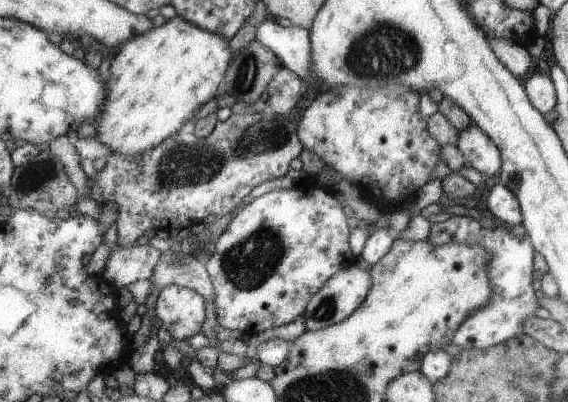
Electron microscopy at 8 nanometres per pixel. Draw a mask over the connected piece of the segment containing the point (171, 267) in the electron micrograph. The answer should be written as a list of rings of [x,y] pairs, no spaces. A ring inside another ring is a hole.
[[[167,250],[163,252],[161,261],[153,278],[150,279],[151,284],[157,285],[161,290],[171,284],[177,284],[177,286],[195,290],[207,302],[215,303],[217,290],[215,290],[206,264],[199,262],[192,252],[182,255],[173,250]]]

